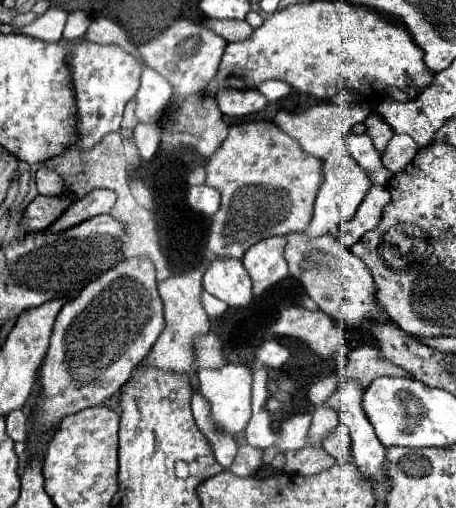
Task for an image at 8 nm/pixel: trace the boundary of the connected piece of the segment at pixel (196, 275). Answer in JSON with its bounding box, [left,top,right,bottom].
[140,260,210,378]

